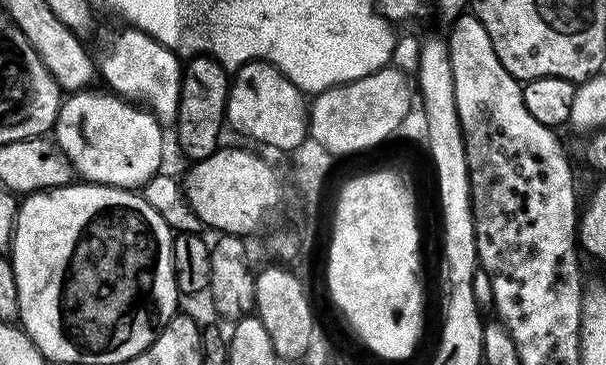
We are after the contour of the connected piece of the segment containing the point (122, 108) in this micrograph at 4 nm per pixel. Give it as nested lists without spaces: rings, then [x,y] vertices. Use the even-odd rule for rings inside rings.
[[[72,91],[61,100],[54,126],[56,146],[66,155],[77,178],[93,185],[139,190],[161,172],[164,141],[152,136],[161,132],[162,126],[139,104],[111,91],[92,92]]]

